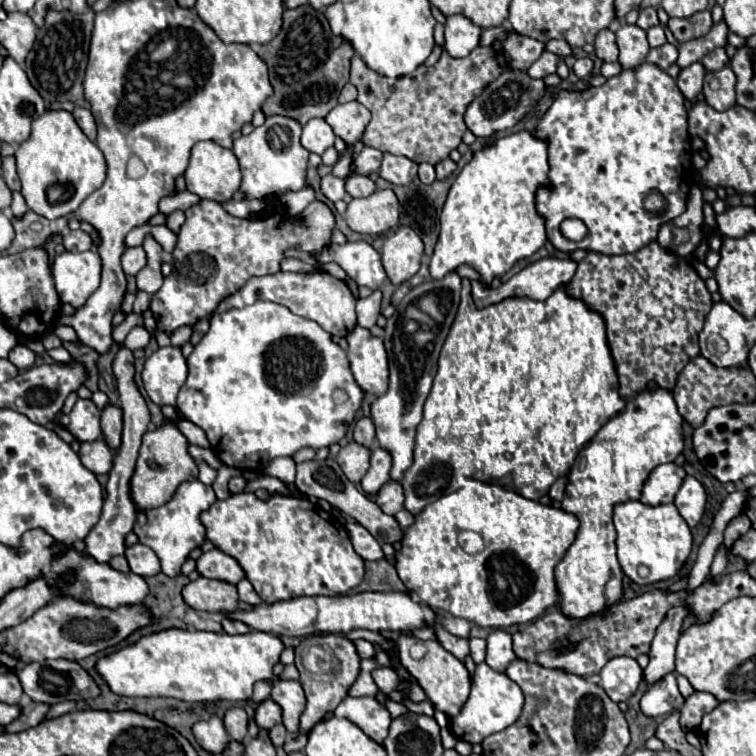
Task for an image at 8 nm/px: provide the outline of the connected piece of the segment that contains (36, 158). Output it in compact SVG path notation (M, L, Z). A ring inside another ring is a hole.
M64 110L44 112L40 118L36 118L32 122L30 138L20 144L20 148L16 150L14 156L18 162L18 176L22 182L20 192L28 204L28 208L50 220L72 214L86 196L90 196L94 190L98 190L102 186L102 182L106 178L106 162L104 162L100 148L84 136L84 132L78 128L76 120L72 118L72 114L64 112Z

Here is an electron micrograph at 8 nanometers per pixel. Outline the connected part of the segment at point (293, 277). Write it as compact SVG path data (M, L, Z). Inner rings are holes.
M276 272L268 276L254 276L250 278L244 288L232 296L228 296L216 312L226 312L230 308L242 308L246 304L254 304L256 300L270 300L276 304L286 306L290 312L308 318L316 324L320 324L326 332L332 336L346 336L356 326L356 298L352 296L346 282L336 280L334 276L326 272L314 272L314 274L296 274L296 272Z

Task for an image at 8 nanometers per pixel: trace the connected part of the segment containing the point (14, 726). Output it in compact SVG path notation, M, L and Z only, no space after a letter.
M26 702L26 706L24 706L24 710L22 710L20 718L18 718L18 720L14 720L12 724L8 724L8 726L4 728L4 732L14 734L14 732L22 732L22 730L26 730L26 728L38 726L38 724L44 720L46 712L48 712L48 706L46 706L46 704Z

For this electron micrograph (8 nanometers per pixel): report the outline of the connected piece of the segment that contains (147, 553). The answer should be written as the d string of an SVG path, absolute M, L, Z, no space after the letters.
M134 544L130 548L126 548L126 560L130 564L130 570L138 576L156 576L160 572L160 560L158 556L154 556L154 552L150 548L146 548L144 544Z

